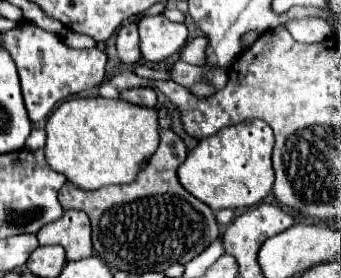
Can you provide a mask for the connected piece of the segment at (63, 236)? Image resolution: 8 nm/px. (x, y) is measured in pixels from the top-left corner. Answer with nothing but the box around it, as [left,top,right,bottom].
[36,210,92,260]

